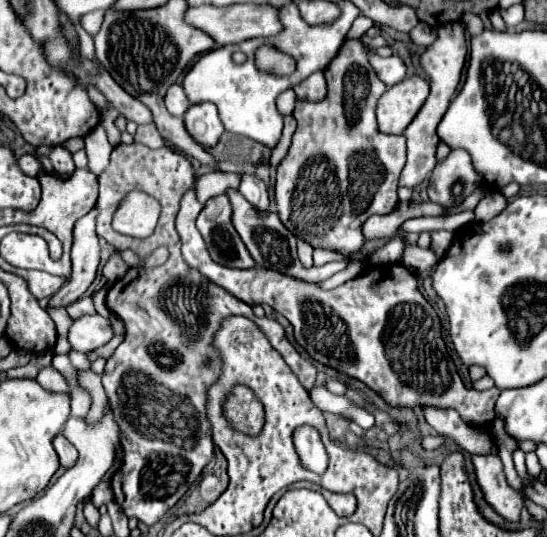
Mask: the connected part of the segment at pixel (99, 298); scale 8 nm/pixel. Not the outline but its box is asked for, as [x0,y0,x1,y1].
[91,287,111,317]

